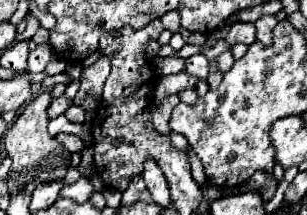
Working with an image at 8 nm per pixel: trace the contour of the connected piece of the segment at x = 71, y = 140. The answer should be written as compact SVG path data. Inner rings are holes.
M59 133L57 137L55 137L67 151L71 151L71 153L79 153L81 149L83 149L83 141L77 137L77 135L69 135L69 133Z

